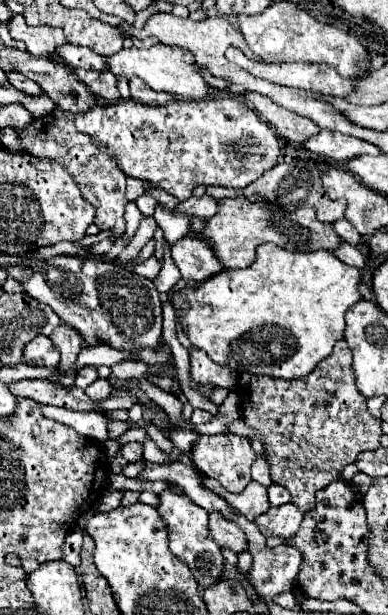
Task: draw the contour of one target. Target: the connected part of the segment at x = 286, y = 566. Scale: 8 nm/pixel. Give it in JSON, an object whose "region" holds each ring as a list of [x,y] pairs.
{"region":[[[234,511],[236,515],[236,525],[246,533],[248,543],[250,543],[250,553],[254,557],[254,565],[250,569],[250,581],[256,589],[256,593],[260,597],[266,599],[274,599],[278,593],[290,591],[294,587],[294,583],[298,581],[298,571],[300,571],[300,561],[302,561],[302,553],[296,547],[290,545],[278,545],[274,549],[268,549],[264,543],[264,535],[258,531],[258,527],[250,521],[246,521],[238,511]]]}

